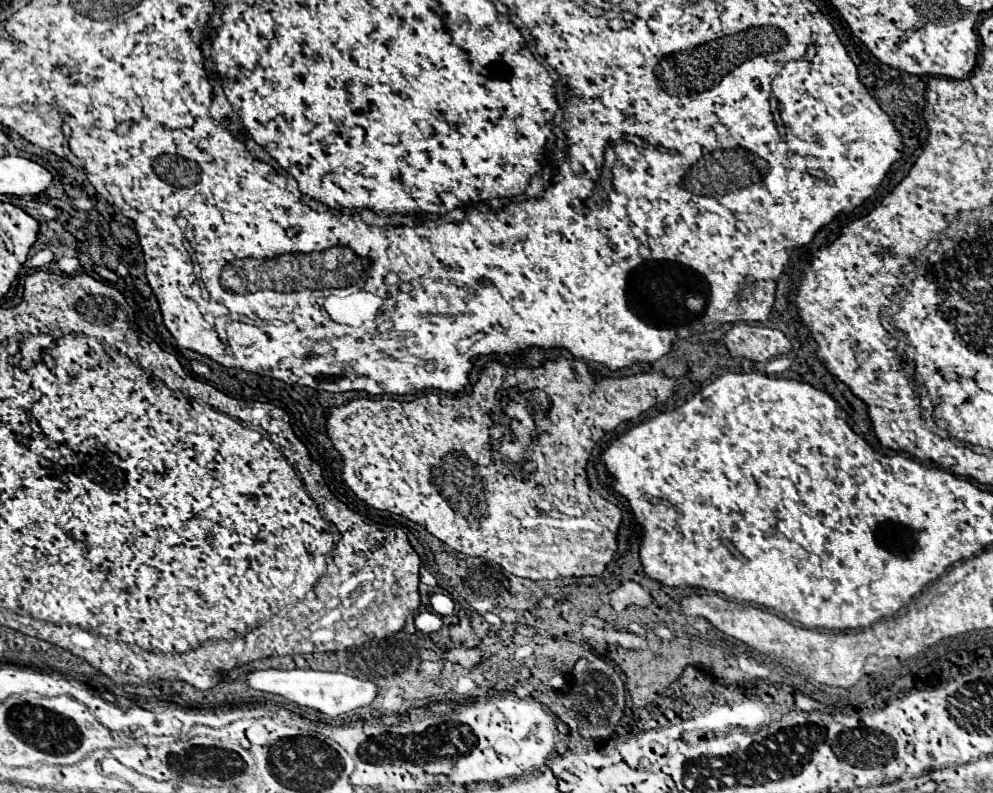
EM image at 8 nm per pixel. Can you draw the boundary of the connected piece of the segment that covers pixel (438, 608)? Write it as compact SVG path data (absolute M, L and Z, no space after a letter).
M433 594L431 596L431 608L439 616L451 616L453 614L453 600L447 594Z

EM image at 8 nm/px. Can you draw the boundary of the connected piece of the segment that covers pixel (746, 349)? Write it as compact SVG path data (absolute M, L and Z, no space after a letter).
M735 324L725 332L725 340L721 342L725 344L729 356L753 362L765 362L791 350L791 342L783 332L751 324Z

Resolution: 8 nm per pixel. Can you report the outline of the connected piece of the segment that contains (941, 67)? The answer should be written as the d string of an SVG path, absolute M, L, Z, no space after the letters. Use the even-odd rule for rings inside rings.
M917 8L917 34L905 38L905 46L901 50L893 50L893 68L905 70L909 74L931 74L963 80L975 68L977 56L977 40L973 14L961 14L961 18L953 18L953 22L929 22L925 30L921 30L921 8Z

